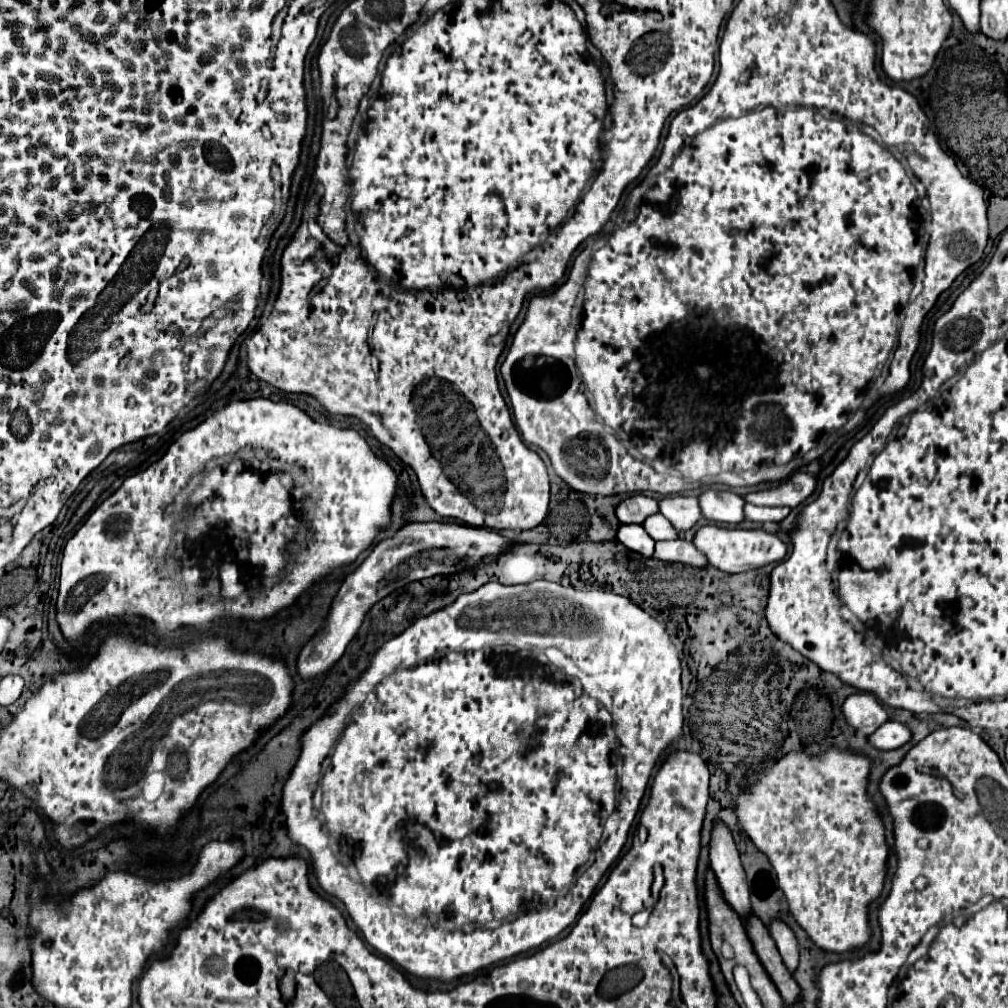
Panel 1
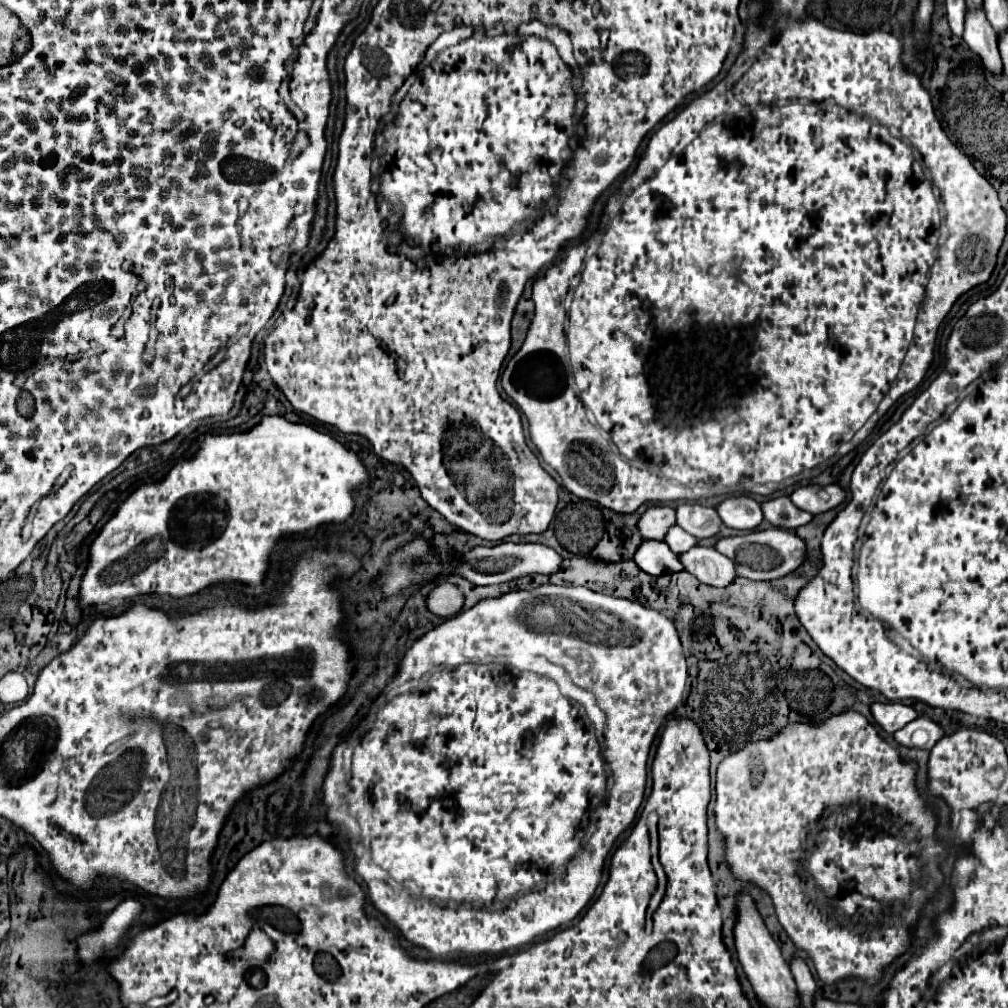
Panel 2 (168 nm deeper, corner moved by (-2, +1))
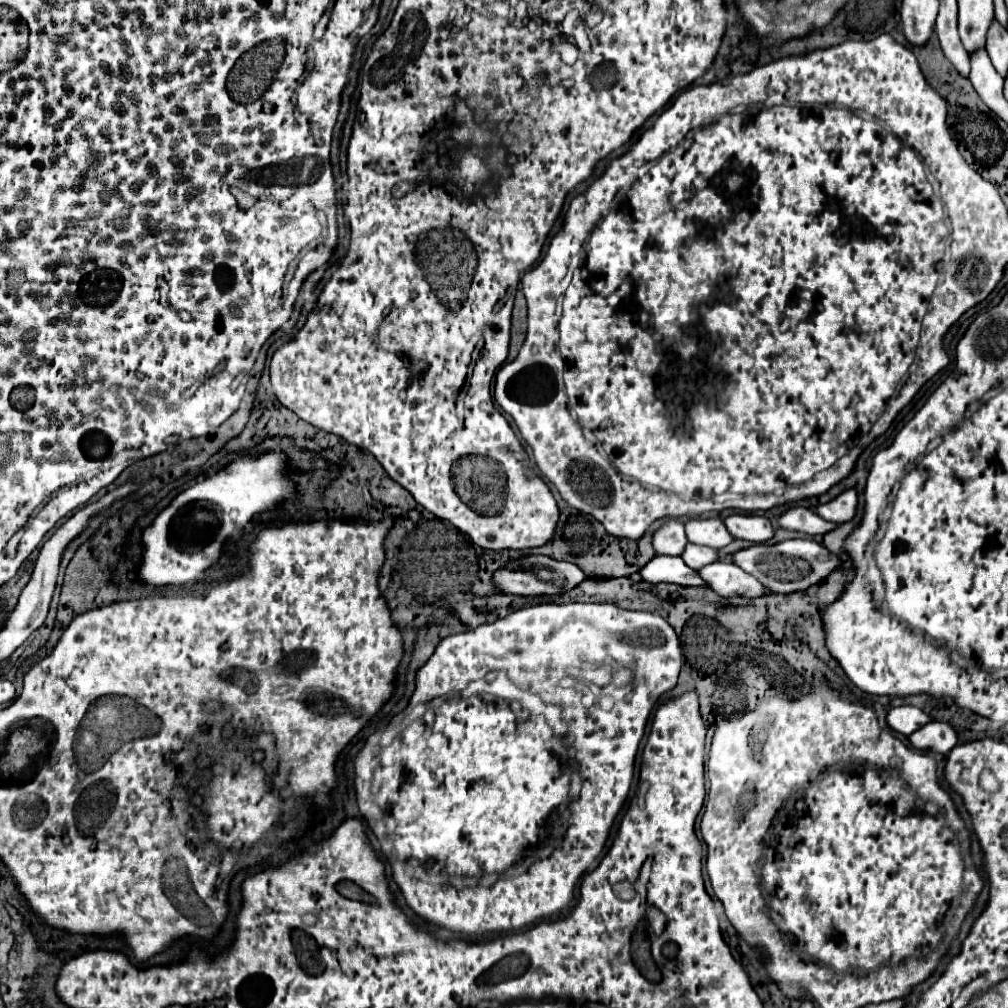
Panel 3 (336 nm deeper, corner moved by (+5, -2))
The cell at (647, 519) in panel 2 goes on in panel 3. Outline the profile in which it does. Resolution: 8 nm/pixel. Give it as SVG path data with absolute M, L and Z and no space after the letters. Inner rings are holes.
M667 519L665 525L655 533L653 537L653 547L659 555L671 555L671 557L681 557L683 549L687 545L687 537L685 537L685 529L681 521L675 519Z

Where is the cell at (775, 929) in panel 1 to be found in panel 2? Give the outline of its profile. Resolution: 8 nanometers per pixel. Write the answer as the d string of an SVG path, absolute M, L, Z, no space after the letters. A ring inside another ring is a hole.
M792 958L790 960L790 970L792 970L792 976L796 980L798 992L802 992L800 996L806 998L804 1004L810 1006L810 1000L816 996L816 984L814 984L814 978L812 978L806 962L802 958Z

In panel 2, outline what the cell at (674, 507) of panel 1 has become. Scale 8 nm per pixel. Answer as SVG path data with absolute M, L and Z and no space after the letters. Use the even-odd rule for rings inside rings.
M678 504L676 524L698 540L714 536L722 528L722 520L718 518L716 510L702 504Z

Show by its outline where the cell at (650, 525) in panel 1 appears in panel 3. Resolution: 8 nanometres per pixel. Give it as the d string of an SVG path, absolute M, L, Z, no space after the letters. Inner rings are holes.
M689 543L689 547L685 547L685 555L681 555L681 559L691 567L691 569L701 569L709 563L719 561L719 553L713 547L703 547L703 545L693 545Z

